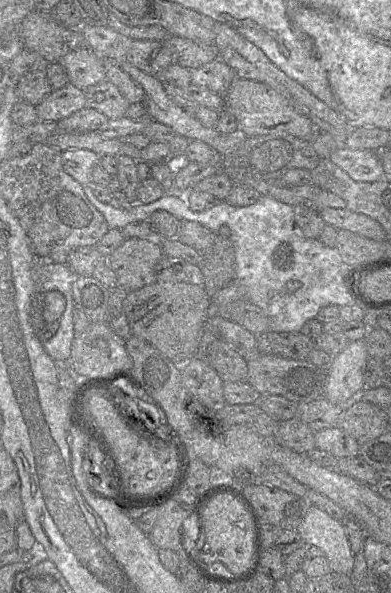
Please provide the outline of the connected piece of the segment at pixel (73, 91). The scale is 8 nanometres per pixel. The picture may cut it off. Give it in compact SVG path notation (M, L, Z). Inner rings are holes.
M69 82L66 86L53 90L36 107L38 121L58 122L86 107L83 89Z

